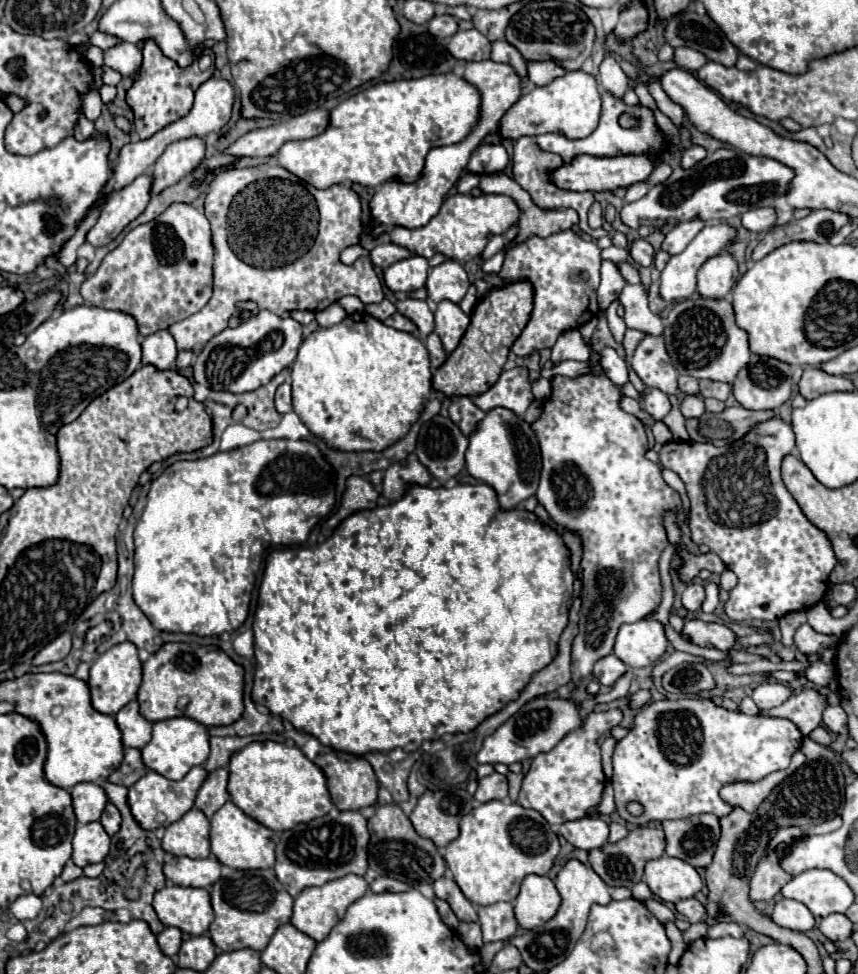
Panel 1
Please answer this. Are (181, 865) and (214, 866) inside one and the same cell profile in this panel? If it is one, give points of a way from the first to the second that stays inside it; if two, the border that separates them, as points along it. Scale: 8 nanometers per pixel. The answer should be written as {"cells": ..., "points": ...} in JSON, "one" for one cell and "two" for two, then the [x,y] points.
{"cells":"one","points":[[185,871]]}

